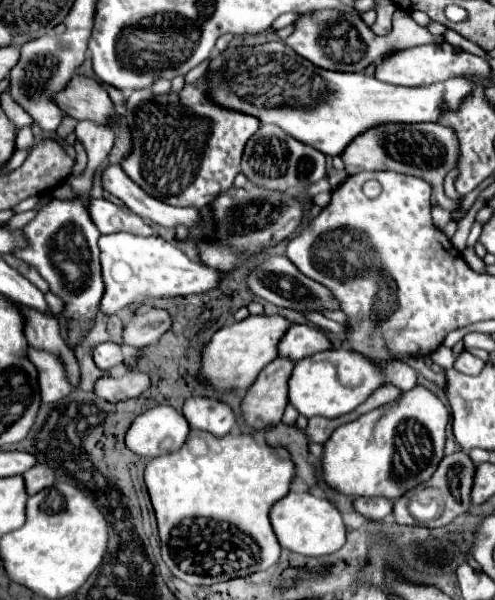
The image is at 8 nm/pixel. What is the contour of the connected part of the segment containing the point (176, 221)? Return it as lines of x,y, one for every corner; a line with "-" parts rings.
120,165
104,167
102,187
106,193
118,197
130,211
134,211
148,223
162,225
162,227
176,227
176,225
184,225
188,229
198,227
198,219
200,219
198,209
174,207
150,197
122,171

